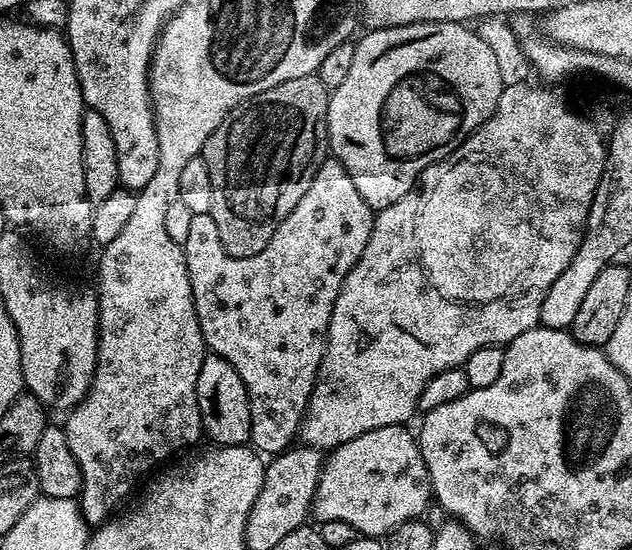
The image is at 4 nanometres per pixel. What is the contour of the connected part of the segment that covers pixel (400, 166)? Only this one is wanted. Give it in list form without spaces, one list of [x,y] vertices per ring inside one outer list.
[[[422,21],[412,25],[401,27],[389,27],[388,29],[371,29],[363,38],[355,41],[353,51],[353,64],[345,74],[341,87],[330,90],[327,102],[327,143],[334,160],[339,161],[345,167],[345,171],[353,179],[353,187],[365,199],[365,203],[372,211],[378,211],[397,203],[406,193],[416,188],[418,179],[423,172],[432,168],[436,163],[444,161],[450,153],[462,145],[463,140],[471,133],[479,129],[493,115],[497,107],[497,99],[501,99],[501,91],[505,84],[503,69],[499,66],[499,57],[495,49],[483,37],[474,33],[474,28],[458,21]]]

